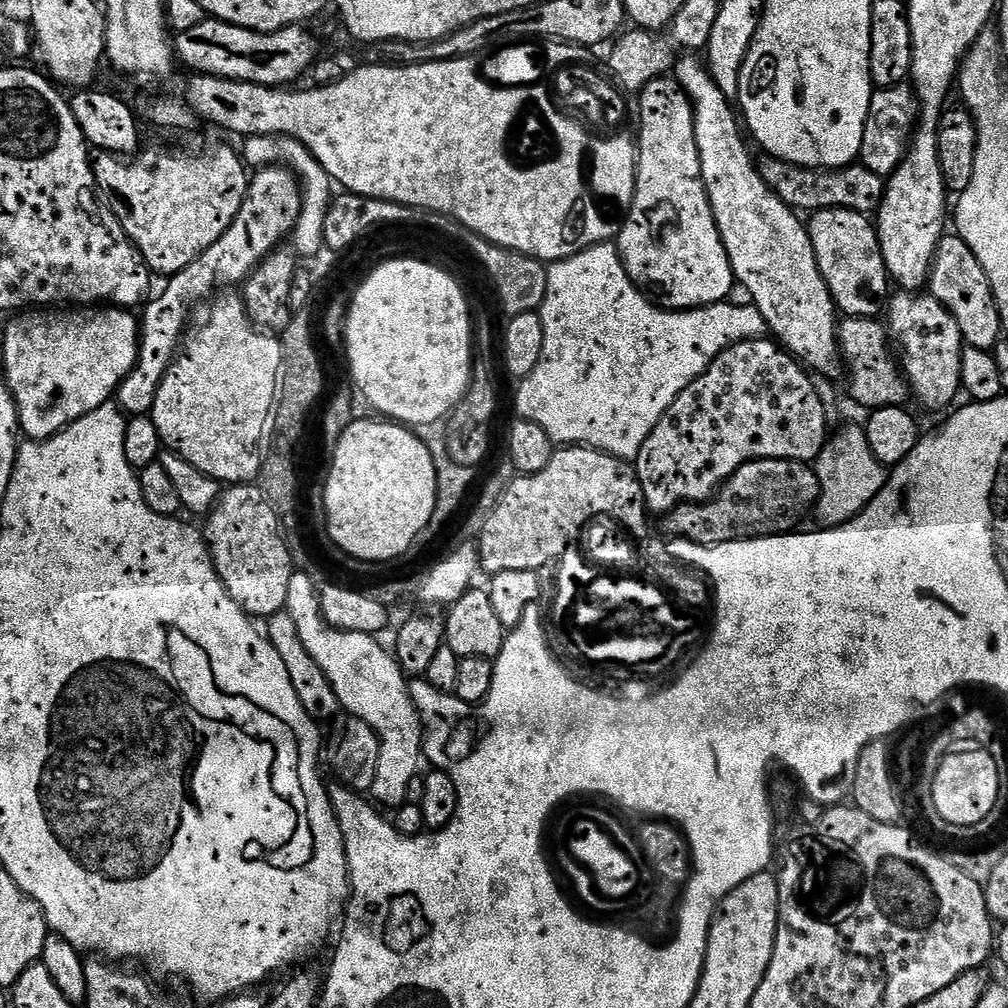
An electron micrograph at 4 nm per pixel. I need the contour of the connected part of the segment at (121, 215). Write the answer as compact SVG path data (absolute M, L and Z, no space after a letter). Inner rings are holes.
M145 147L135 158L124 159L113 152L91 153L92 173L96 179L99 195L106 201L107 207L122 222L122 230L130 238L130 242L142 254L148 269L157 277L171 278L194 258L198 258L234 222L238 210L242 210L242 202L248 193L250 172L240 161L240 156L232 148L204 148L201 152L171 152L168 148Z

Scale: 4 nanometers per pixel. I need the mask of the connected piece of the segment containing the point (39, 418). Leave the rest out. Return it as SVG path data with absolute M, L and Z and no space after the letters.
M80 306L75 310L28 310L23 314L16 314L4 328L4 374L7 384L10 386L14 398L18 402L18 414L20 415L20 427L23 435L29 441L48 440L57 436L63 428L73 424L78 418L90 414L90 410L98 410L98 406L109 403L115 397L120 383L131 374L136 366L136 359L140 354L140 325L137 317L131 311L119 306Z

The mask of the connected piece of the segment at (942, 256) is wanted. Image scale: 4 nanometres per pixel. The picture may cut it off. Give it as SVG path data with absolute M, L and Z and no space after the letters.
M946 234L940 239L936 248L936 256L932 260L932 271L927 287L930 295L958 322L958 330L962 330L962 338L969 348L992 352L996 343L1002 338L1000 311L990 286L990 278L986 278L986 270L982 270L982 262L974 258L974 250L966 246L966 242L958 234Z

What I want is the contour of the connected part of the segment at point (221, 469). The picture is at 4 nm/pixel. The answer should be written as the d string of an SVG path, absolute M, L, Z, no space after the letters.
M239 295L222 296L215 301L217 304L213 306L208 321L187 333L176 359L168 368L166 378L162 378L158 386L150 415L154 426L158 426L160 443L167 451L198 466L202 474L231 486L253 483L264 468L264 431L273 427L274 413L278 407L284 346L275 335L253 326Z

